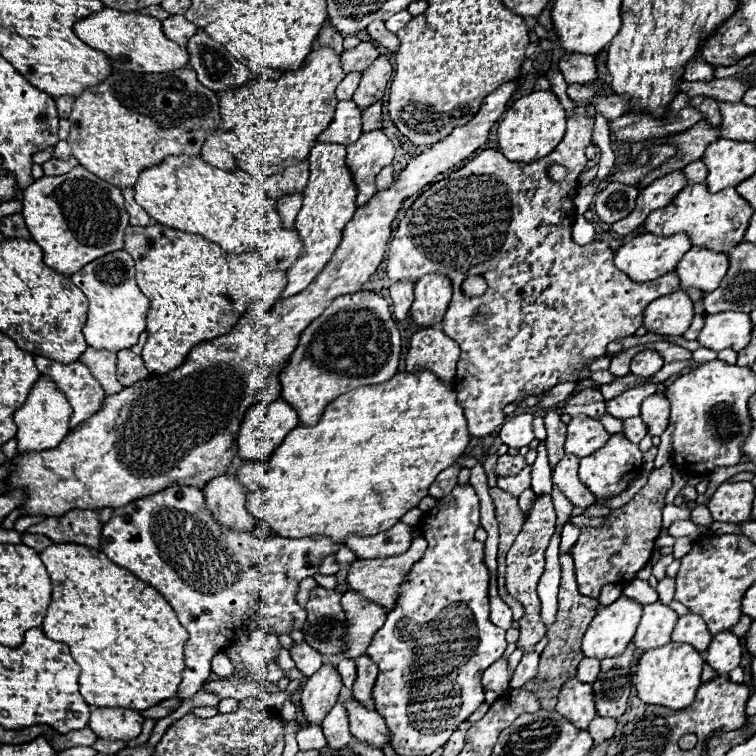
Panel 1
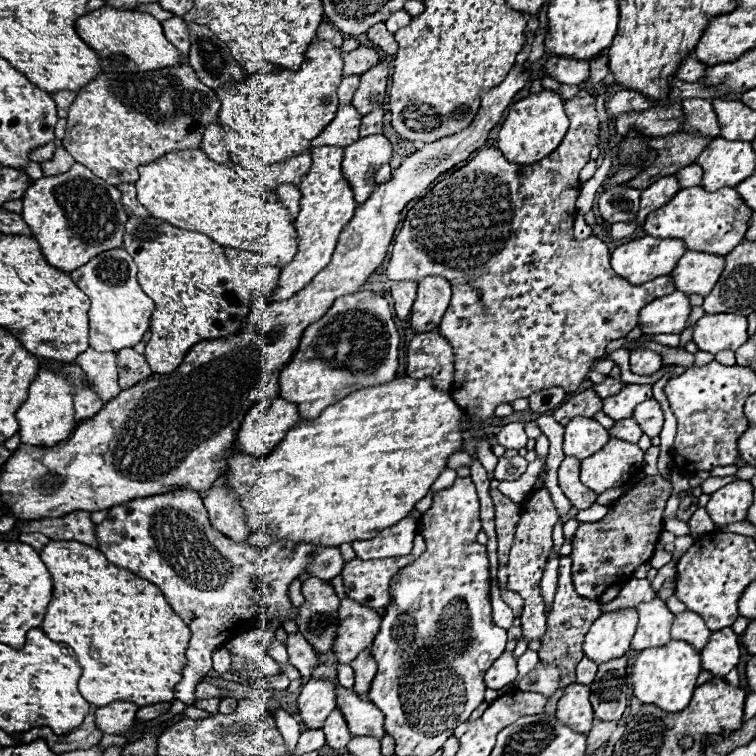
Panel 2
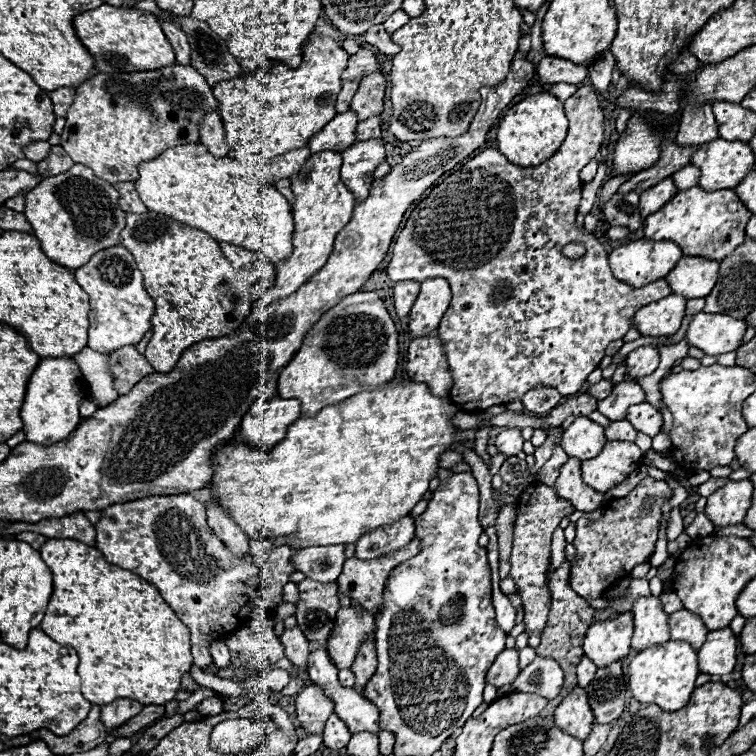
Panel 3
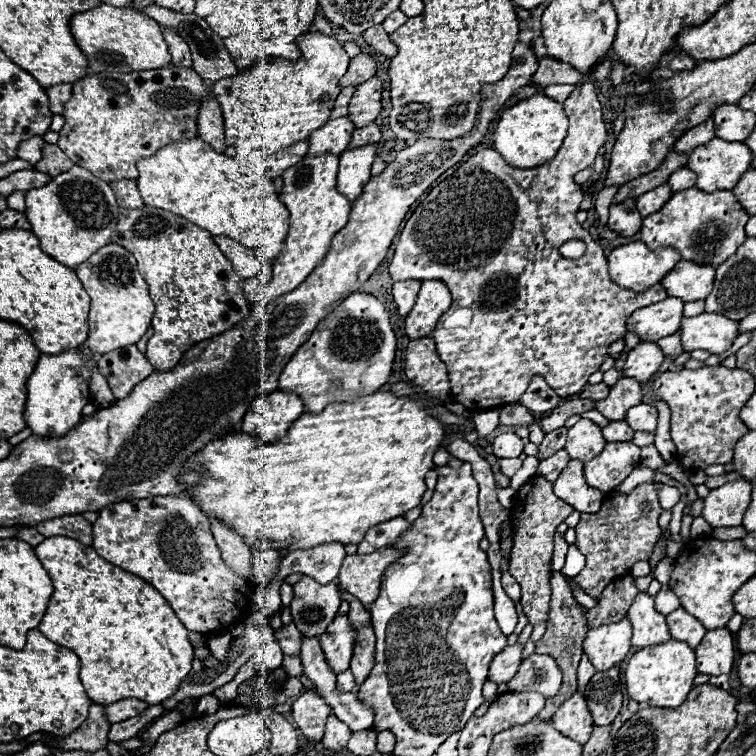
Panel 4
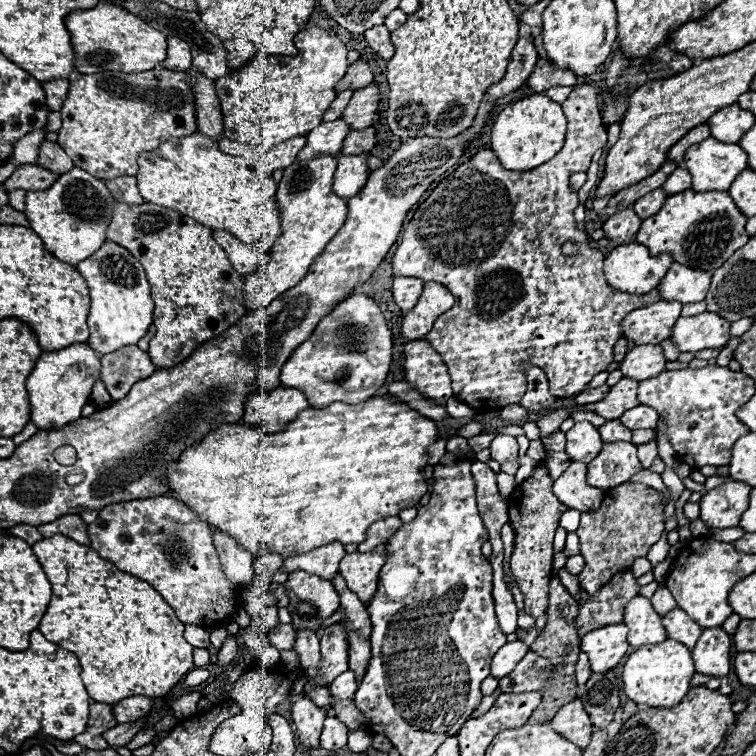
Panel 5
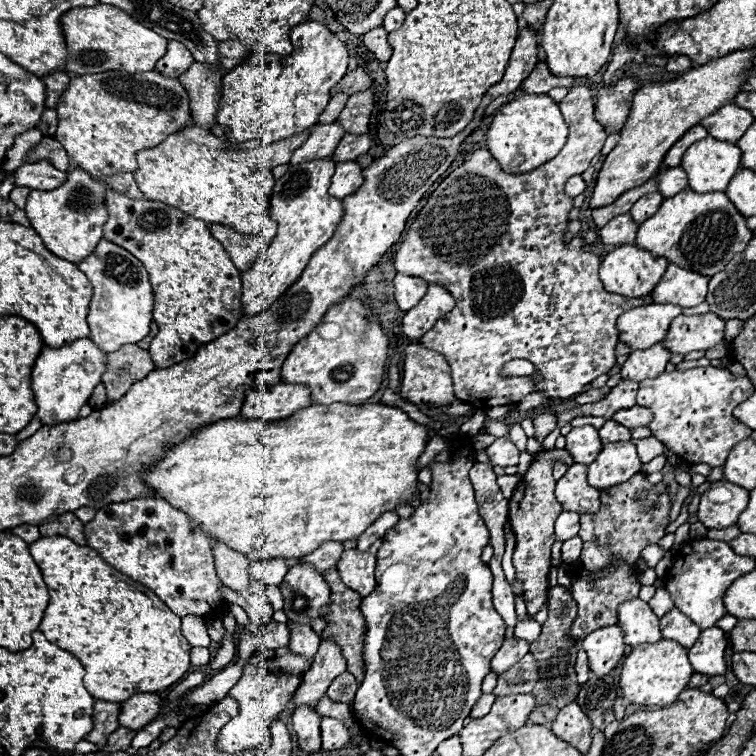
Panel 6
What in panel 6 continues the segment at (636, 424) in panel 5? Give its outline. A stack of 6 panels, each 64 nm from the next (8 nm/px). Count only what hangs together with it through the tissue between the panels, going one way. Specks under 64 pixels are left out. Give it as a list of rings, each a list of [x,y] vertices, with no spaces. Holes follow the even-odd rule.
[[[634,406],[634,408],[628,408],[628,410],[622,410],[622,412],[616,412],[612,416],[612,420],[616,420],[618,424],[626,426],[626,428],[638,428],[638,426],[648,426],[650,420],[652,420],[652,412],[648,408],[642,408],[642,406]]]

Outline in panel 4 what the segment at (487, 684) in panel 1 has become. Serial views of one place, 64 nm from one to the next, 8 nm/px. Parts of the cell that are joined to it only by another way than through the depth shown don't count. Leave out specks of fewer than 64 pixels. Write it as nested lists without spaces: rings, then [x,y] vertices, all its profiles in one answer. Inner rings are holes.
[[[522,644],[506,646],[502,652],[498,652],[498,656],[494,656],[494,660],[490,664],[488,680],[496,682],[496,684],[510,682],[518,672],[520,656],[522,656]]]

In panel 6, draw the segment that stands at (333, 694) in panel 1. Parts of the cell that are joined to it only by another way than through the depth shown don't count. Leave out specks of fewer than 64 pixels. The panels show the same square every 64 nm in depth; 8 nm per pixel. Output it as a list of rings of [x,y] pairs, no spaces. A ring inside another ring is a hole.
[[[296,706],[292,714],[292,726],[298,736],[298,744],[304,752],[312,754],[320,750],[320,714],[312,706]]]

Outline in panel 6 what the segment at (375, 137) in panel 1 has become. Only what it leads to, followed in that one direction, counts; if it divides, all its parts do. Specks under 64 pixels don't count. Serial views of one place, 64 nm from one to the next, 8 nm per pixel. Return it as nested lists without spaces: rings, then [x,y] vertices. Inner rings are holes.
[[[354,160],[338,162],[336,174],[332,176],[330,194],[338,196],[342,200],[348,194],[354,194],[362,186],[362,182],[364,182],[364,176],[362,176],[362,168],[358,166],[358,162],[354,162]]]

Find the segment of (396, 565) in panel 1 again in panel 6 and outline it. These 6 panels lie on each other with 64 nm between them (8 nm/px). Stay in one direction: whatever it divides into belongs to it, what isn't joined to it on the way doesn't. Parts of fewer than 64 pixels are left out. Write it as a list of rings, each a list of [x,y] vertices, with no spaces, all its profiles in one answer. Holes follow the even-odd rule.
[[[372,546],[366,552],[344,550],[338,562],[338,572],[342,576],[342,582],[348,588],[356,590],[362,598],[366,598],[376,588],[374,570],[376,570],[376,546]]]

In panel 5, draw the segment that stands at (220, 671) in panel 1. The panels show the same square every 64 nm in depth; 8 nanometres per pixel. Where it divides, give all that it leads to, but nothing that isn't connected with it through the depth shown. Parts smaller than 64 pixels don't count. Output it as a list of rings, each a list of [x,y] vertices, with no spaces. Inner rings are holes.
[[[214,626],[214,628],[210,628],[210,644],[212,644],[216,650],[222,648],[222,644],[224,644],[226,638],[228,638],[228,632],[226,632],[224,626]]]

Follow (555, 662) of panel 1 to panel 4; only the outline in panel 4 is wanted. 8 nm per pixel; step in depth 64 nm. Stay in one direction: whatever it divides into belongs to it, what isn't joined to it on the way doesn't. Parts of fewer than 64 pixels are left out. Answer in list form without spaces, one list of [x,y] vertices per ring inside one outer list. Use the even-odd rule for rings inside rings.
[[[552,572],[550,584],[552,584],[550,616],[548,616],[546,632],[544,632],[542,640],[536,642],[536,654],[548,654],[548,656],[552,656],[558,662],[558,666],[560,666],[560,670],[564,674],[564,680],[562,680],[562,688],[560,688],[558,696],[548,698],[546,706],[538,714],[538,718],[542,718],[542,720],[550,720],[554,716],[554,712],[560,708],[560,704],[578,690],[578,686],[576,686],[576,668],[578,668],[578,662],[582,658],[582,642],[584,642],[586,632],[588,632],[588,628],[586,628],[586,608],[580,606],[576,602],[576,598],[572,596],[572,588],[568,586],[566,576],[562,572]]]

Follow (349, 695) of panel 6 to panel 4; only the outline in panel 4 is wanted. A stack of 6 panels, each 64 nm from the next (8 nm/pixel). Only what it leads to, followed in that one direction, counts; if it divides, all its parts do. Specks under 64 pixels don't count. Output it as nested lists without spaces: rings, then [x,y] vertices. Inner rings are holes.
[[[350,670],[340,672],[336,684],[338,684],[338,690],[342,690],[342,692],[352,692],[352,690],[354,690],[354,674],[352,674]]]

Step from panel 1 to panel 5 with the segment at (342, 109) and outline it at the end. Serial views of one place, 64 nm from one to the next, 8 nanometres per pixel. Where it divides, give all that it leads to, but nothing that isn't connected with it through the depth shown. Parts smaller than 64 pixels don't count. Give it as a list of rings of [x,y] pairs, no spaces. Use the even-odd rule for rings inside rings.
[[[340,118],[334,122],[322,122],[314,128],[306,138],[306,146],[298,154],[298,160],[311,160],[320,156],[336,156],[338,148],[342,148],[342,140],[346,140],[350,126]]]

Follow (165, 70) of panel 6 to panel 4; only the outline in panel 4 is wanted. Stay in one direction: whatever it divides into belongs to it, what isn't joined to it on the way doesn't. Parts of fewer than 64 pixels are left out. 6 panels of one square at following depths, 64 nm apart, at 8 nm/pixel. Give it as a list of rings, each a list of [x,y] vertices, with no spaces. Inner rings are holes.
[[[164,28],[164,38],[170,46],[170,54],[172,54],[172,64],[174,66],[192,66],[192,58],[190,58],[190,48],[186,44],[186,40],[182,36],[178,36],[172,28]]]

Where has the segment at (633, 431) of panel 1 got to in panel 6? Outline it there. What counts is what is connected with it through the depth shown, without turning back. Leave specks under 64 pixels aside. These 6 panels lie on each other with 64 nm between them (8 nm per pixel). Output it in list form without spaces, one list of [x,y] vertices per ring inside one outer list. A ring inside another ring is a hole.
[[[608,420],[602,428],[600,428],[600,438],[602,444],[610,444],[610,442],[630,442],[630,430],[624,428],[622,424]]]

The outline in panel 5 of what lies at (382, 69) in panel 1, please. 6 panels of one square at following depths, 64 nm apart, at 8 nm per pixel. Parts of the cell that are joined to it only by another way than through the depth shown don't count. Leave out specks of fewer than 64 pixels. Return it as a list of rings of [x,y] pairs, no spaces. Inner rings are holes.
[[[372,82],[352,94],[352,100],[346,106],[344,116],[342,116],[350,124],[352,130],[362,130],[372,124],[374,114],[378,110],[378,102],[380,102],[378,92],[380,92],[378,84]]]

